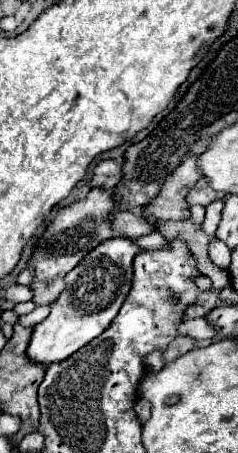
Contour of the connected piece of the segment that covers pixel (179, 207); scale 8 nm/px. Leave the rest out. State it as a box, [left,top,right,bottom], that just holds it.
[144,156,200,220]

